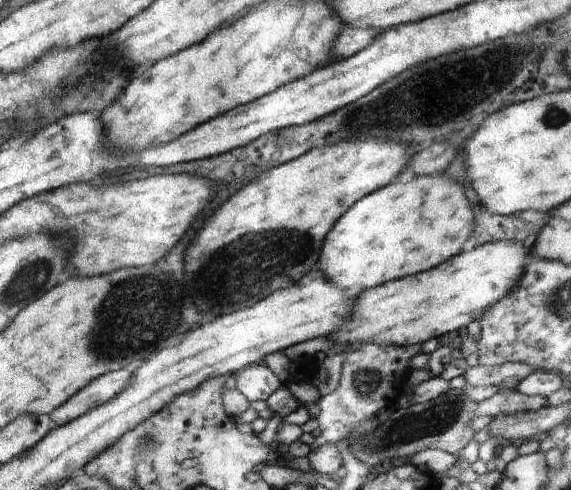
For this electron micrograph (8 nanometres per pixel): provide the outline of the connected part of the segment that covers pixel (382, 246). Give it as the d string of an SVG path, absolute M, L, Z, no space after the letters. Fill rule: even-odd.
M420 176L408 183L394 181L359 199L327 233L321 247L319 262L323 275L340 289L355 293L377 285L415 276L440 265L462 252L462 245L474 229L474 212L462 185L448 176Z

